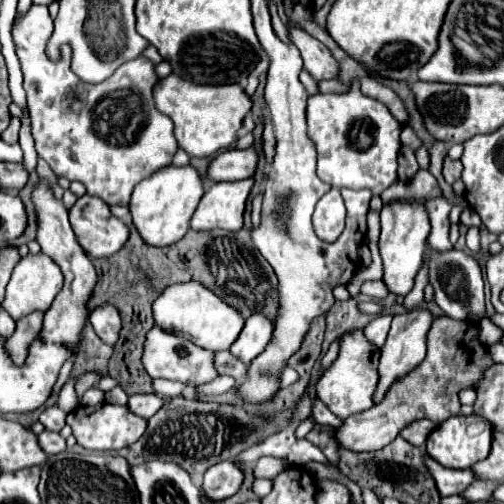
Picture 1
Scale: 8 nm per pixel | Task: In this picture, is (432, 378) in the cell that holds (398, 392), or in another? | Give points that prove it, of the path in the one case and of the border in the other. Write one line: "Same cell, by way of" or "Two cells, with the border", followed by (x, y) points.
Same cell, by way of (421, 397)

